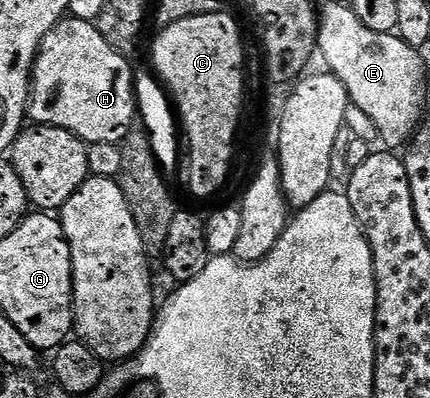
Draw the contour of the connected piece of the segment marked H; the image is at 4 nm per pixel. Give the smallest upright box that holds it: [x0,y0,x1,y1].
[29,16,137,143]

